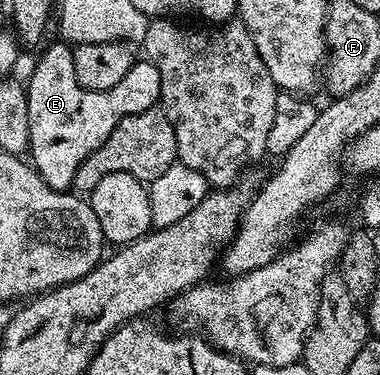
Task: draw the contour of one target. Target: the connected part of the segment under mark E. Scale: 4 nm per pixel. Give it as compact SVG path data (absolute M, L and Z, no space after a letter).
M64 41L55 42L39 52L40 60L32 76L26 79L30 109L28 151L32 155L31 166L36 168L42 181L55 191L68 191L78 173L78 165L82 165L82 161L86 161L86 157L114 133L118 121L134 113L151 111L159 104L162 77L158 77L158 69L154 69L152 63L137 61L114 89L82 89L78 77L74 77L72 47Z

